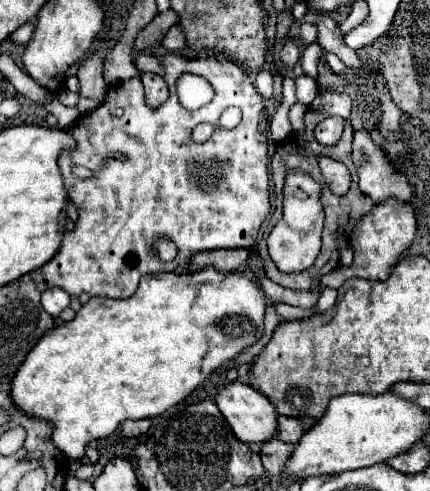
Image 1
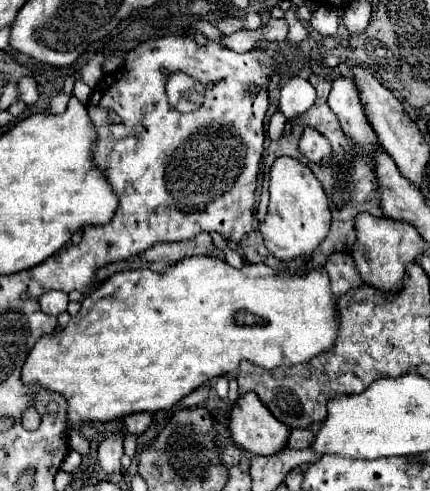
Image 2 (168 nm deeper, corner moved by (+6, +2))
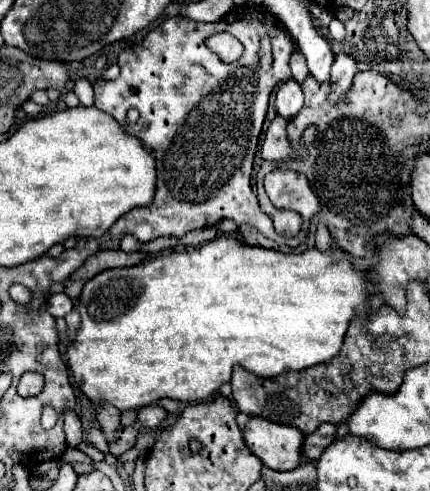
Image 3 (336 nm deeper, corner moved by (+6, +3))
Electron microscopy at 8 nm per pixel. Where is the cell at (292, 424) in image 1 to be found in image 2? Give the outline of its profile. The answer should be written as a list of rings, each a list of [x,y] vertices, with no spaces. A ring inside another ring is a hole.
[[[304,428],[304,430],[292,430],[290,434],[290,440],[288,440],[288,448],[296,448],[296,450],[302,450],[302,448],[308,448],[314,440],[314,432],[312,428]]]

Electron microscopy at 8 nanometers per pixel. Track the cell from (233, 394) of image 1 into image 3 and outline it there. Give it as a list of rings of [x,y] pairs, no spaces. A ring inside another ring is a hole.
[[[250,417],[244,427],[244,443],[248,449],[262,459],[270,469],[288,471],[300,463],[300,443],[304,433],[296,427],[270,423],[262,417]]]

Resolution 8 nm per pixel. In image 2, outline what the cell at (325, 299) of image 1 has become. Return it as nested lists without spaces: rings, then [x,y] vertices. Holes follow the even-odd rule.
[[[332,252],[332,254],[328,256],[324,268],[326,268],[328,274],[330,274],[332,292],[334,292],[336,296],[342,296],[342,294],[346,294],[346,292],[352,290],[352,288],[362,286],[358,268],[356,268],[352,256],[346,254],[346,252]]]

